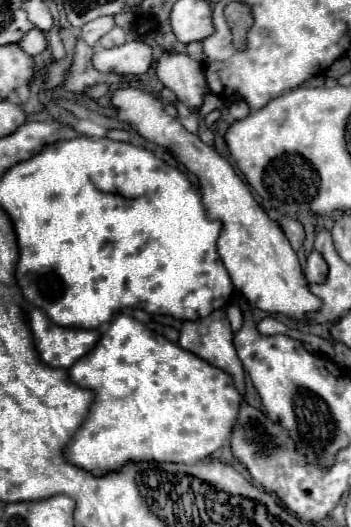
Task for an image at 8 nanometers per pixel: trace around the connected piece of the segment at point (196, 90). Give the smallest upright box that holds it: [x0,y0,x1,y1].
[156,53,208,111]

